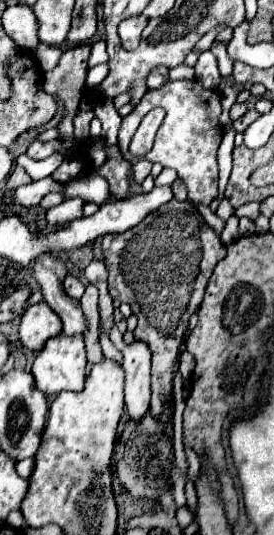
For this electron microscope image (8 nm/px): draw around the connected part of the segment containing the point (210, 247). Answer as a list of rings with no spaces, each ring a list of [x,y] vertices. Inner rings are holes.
[[[173,198],[167,205],[171,217],[161,217],[161,227],[137,235],[105,235],[101,243],[103,261],[109,271],[109,295],[131,305],[131,311],[139,319],[135,339],[149,343],[153,351],[151,411],[165,425],[169,425],[167,401],[173,391],[171,383],[181,337],[187,329],[189,315],[203,299],[213,267],[225,257],[219,235],[205,225],[205,219],[189,201],[179,203]]]

